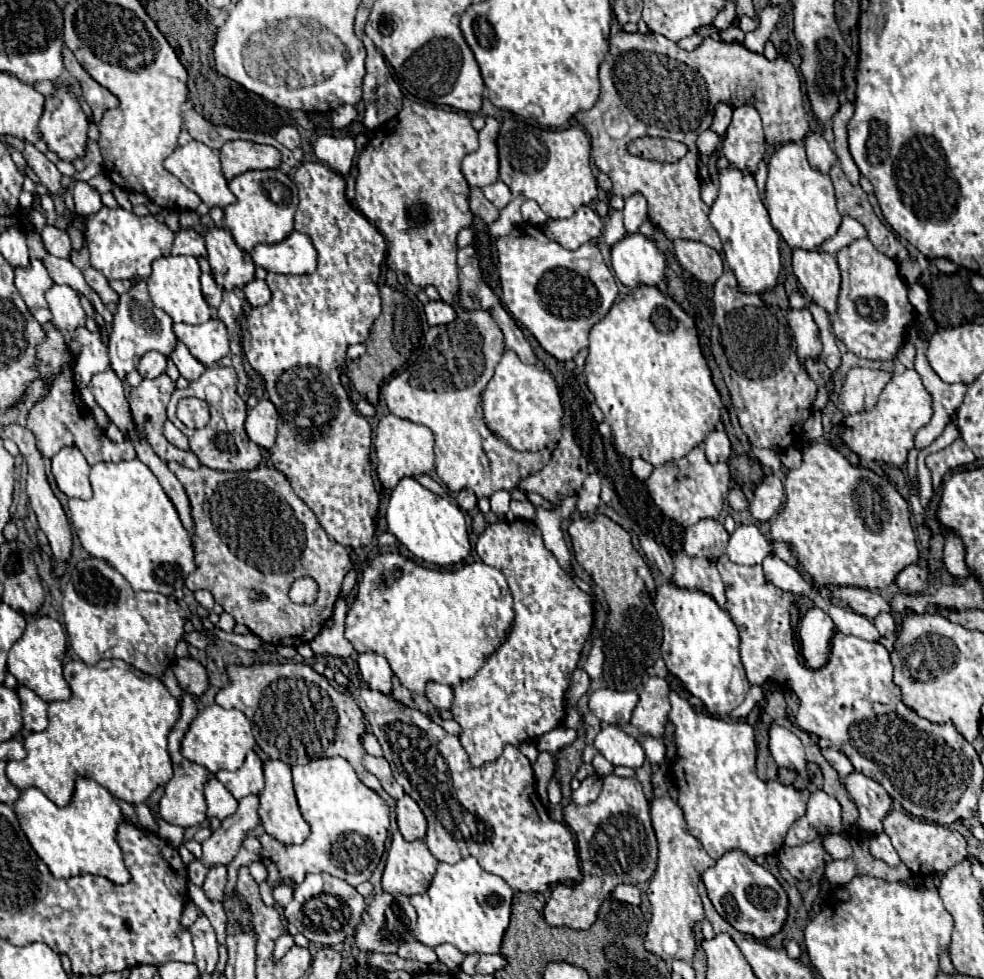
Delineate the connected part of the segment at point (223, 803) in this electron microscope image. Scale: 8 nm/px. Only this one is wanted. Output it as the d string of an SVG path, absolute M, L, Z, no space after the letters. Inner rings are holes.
M210 777L204 793L206 793L206 803L208 803L208 809L206 809L208 819L218 817L222 821L222 819L236 813L238 801L226 791L224 785L220 785L220 781L216 777Z

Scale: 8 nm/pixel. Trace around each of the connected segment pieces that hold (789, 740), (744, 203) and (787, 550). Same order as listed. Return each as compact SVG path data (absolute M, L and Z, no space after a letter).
M780 725L770 727L770 753L778 767L786 767L796 773L802 773L806 769L804 747L800 739L786 727Z
M738 169L720 171L720 189L718 197L710 211L710 223L720 235L724 261L730 271L736 275L738 287L742 293L764 293L772 289L780 273L780 237L770 225L766 207L760 201L758 187L752 175Z
M772 543L772 551L774 551L776 557L784 559L788 565L792 565L794 569L800 571L800 563L796 561L796 557L794 557L794 553L792 553L792 547L790 547L788 543Z

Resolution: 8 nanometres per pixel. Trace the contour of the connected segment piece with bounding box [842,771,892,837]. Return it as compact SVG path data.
M858 771L850 773L842 783L860 811L860 833L868 837L878 835L882 831L882 819L892 809L892 799L888 791L880 783Z

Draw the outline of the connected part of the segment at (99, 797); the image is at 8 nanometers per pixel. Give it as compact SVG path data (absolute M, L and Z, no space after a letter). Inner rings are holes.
M78 777L72 801L66 807L54 805L40 789L28 787L12 805L22 831L38 857L48 865L56 879L72 875L102 875L112 883L128 883L130 873L124 865L122 851L116 843L116 829L122 821L122 811L114 795L90 777Z

